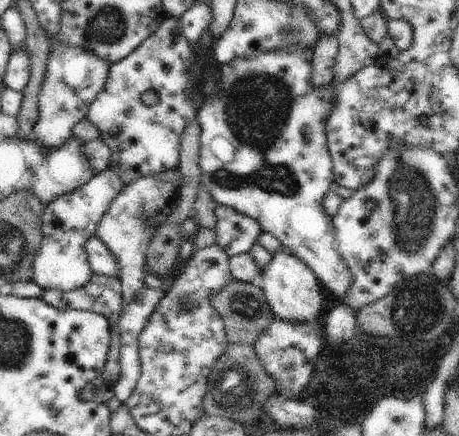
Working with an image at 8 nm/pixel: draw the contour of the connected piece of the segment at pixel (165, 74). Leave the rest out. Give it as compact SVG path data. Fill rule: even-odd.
M168 16L137 50L133 50L127 58L110 65L105 88L89 107L86 117L91 124L97 126L99 139L111 149L109 168L119 166L125 186L140 178L178 168L181 136L185 128L196 119L197 111L204 101L199 98L196 86L191 86L195 78L189 70L197 60L193 47L189 39L181 34L179 19ZM148 90L152 90L159 99L154 106L147 106L141 100L141 96Z

